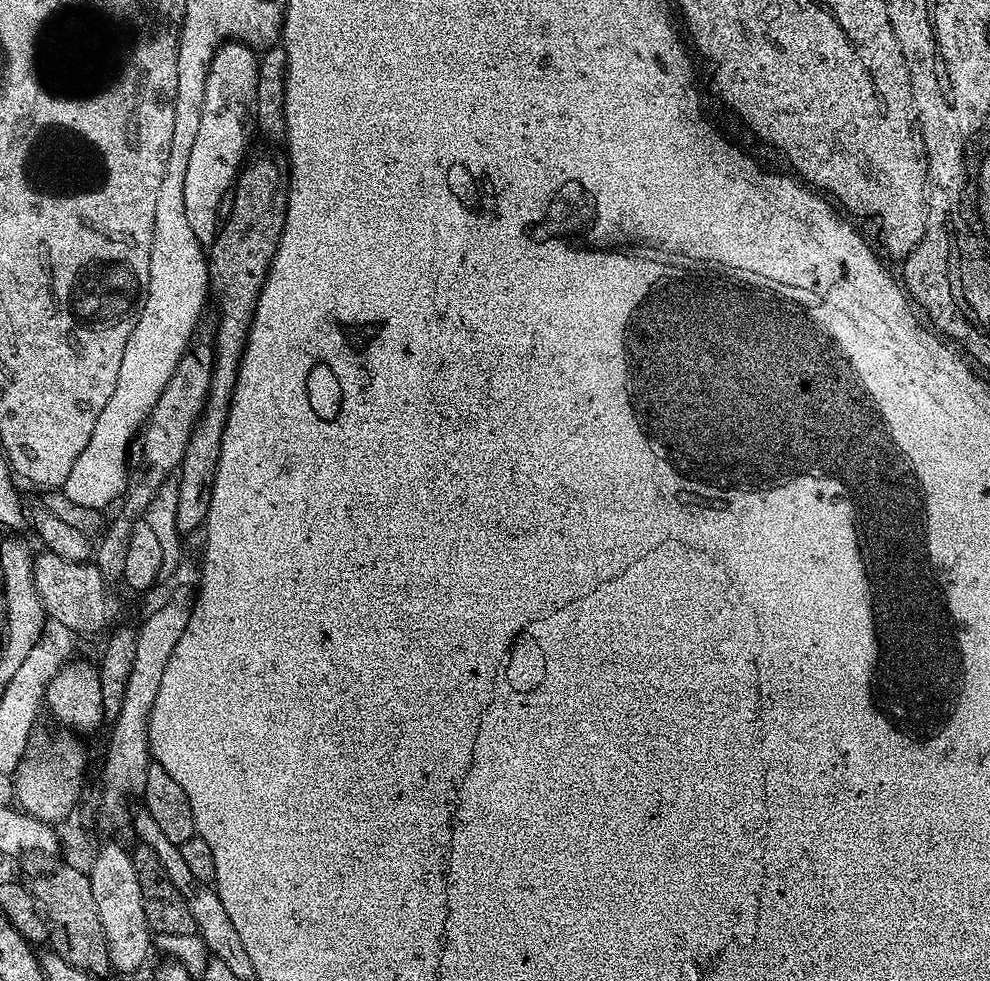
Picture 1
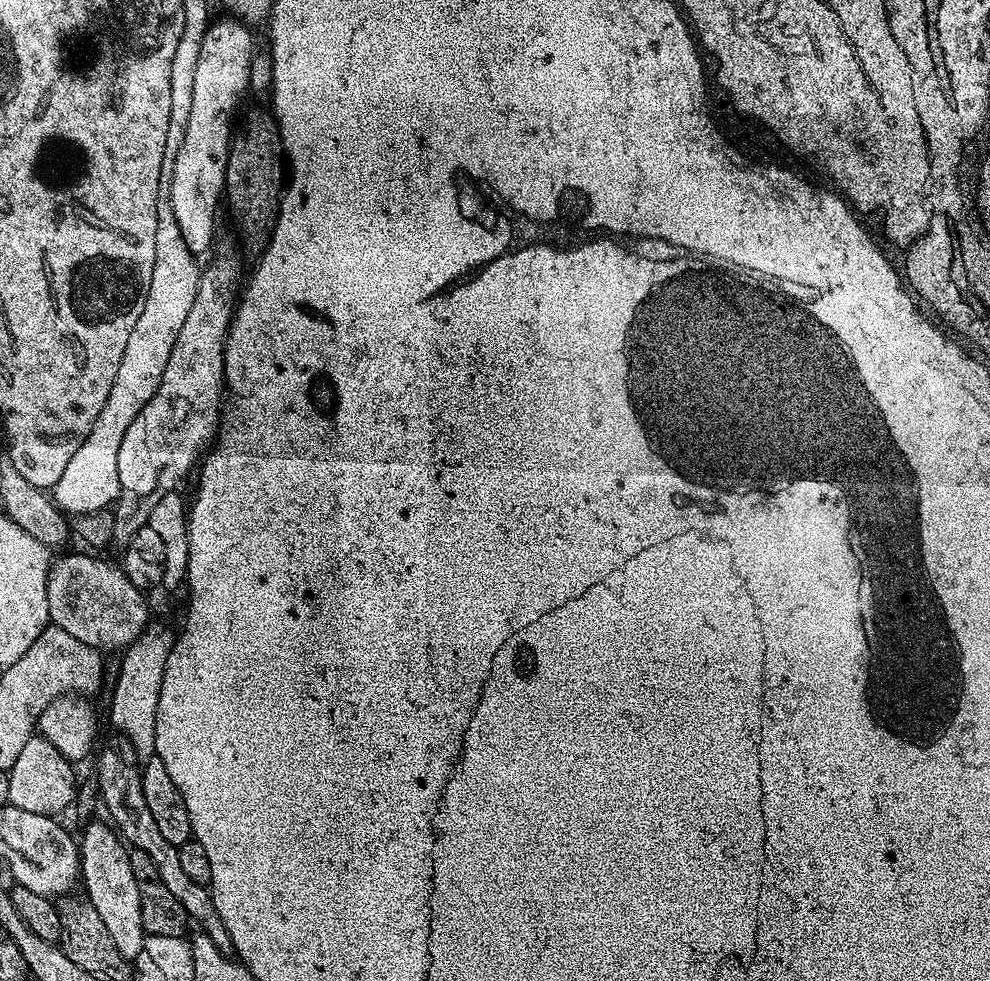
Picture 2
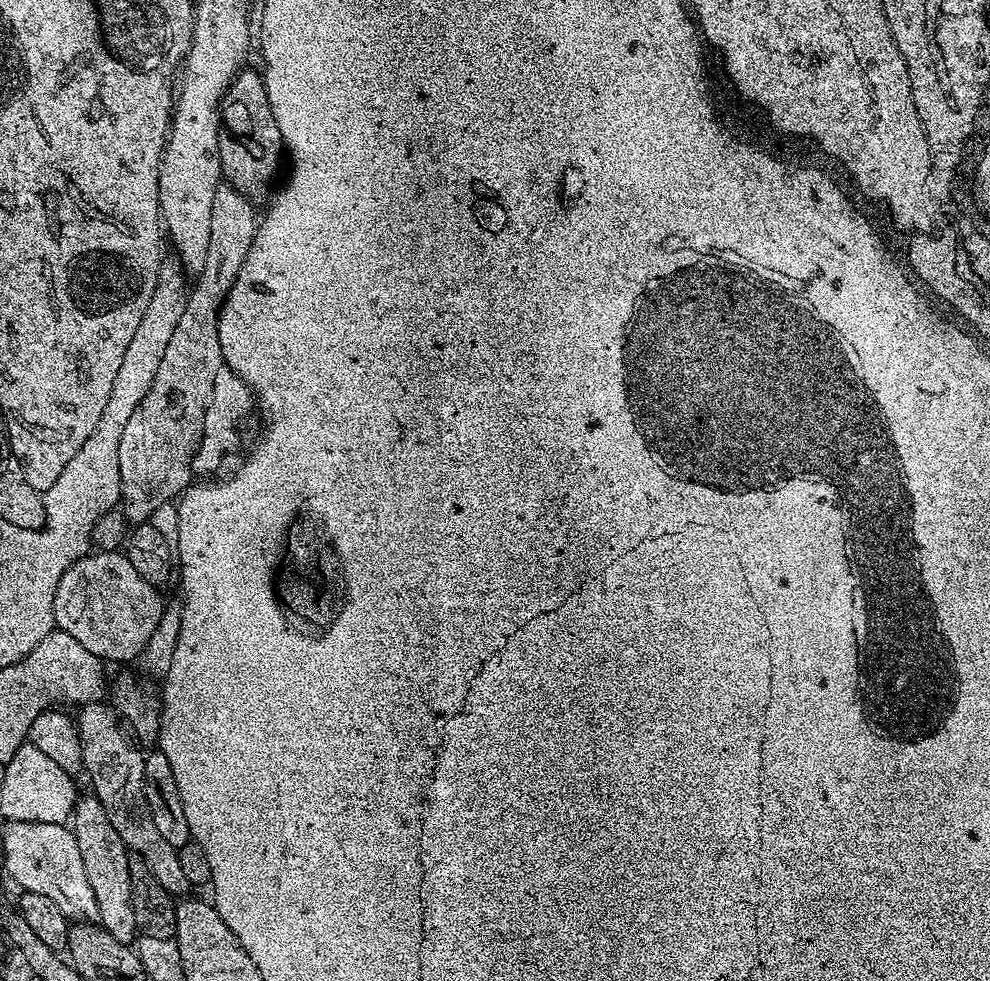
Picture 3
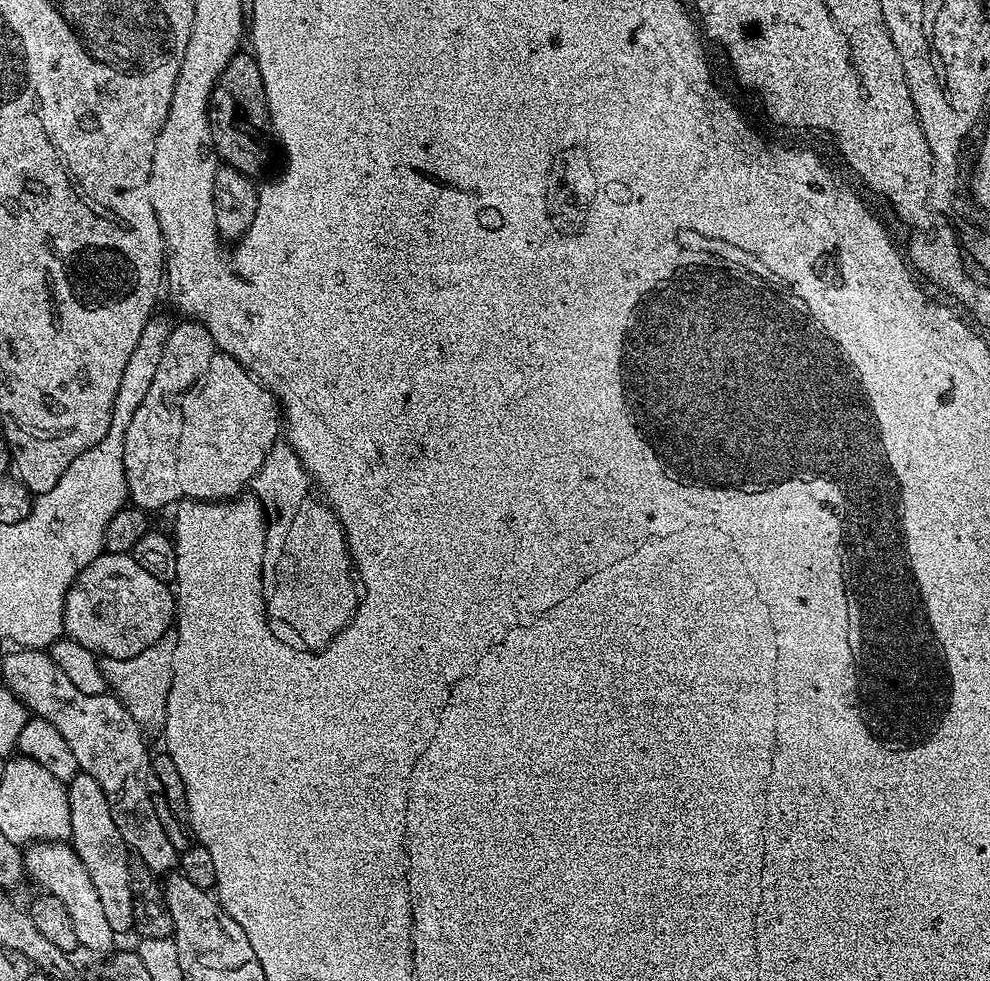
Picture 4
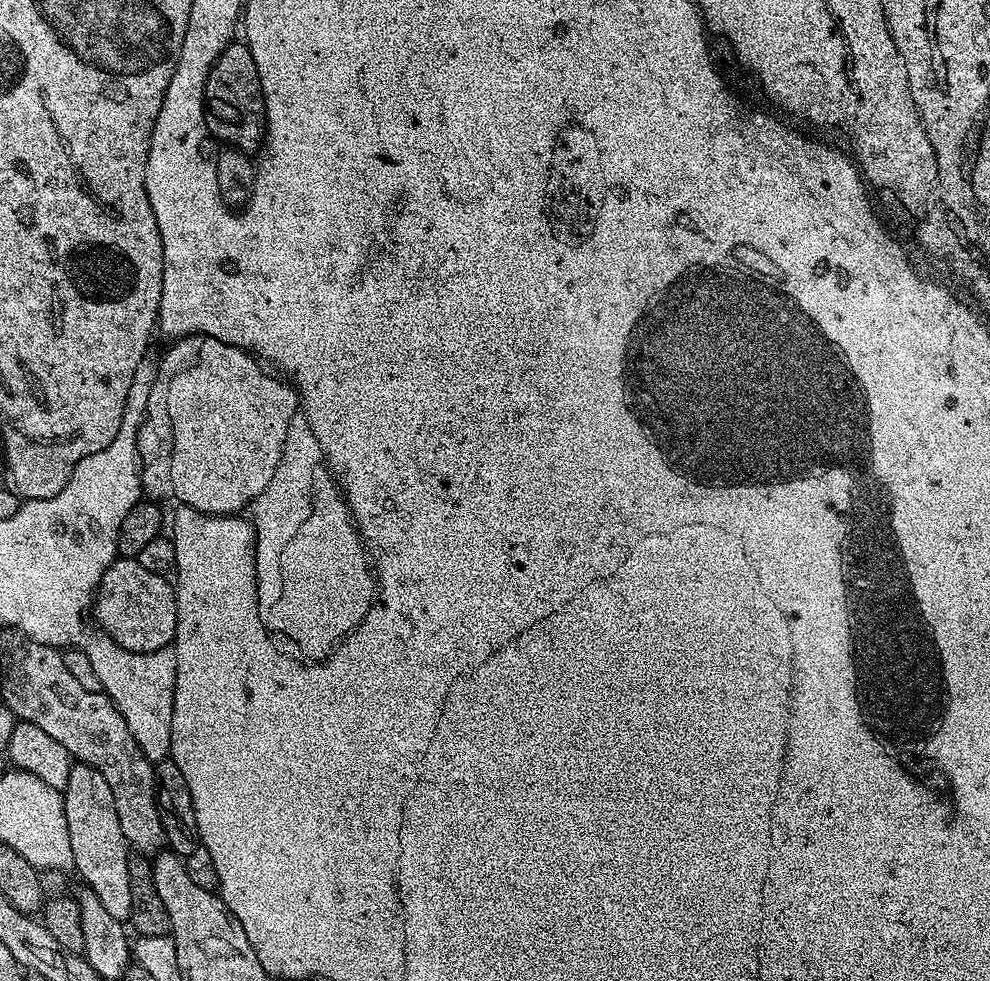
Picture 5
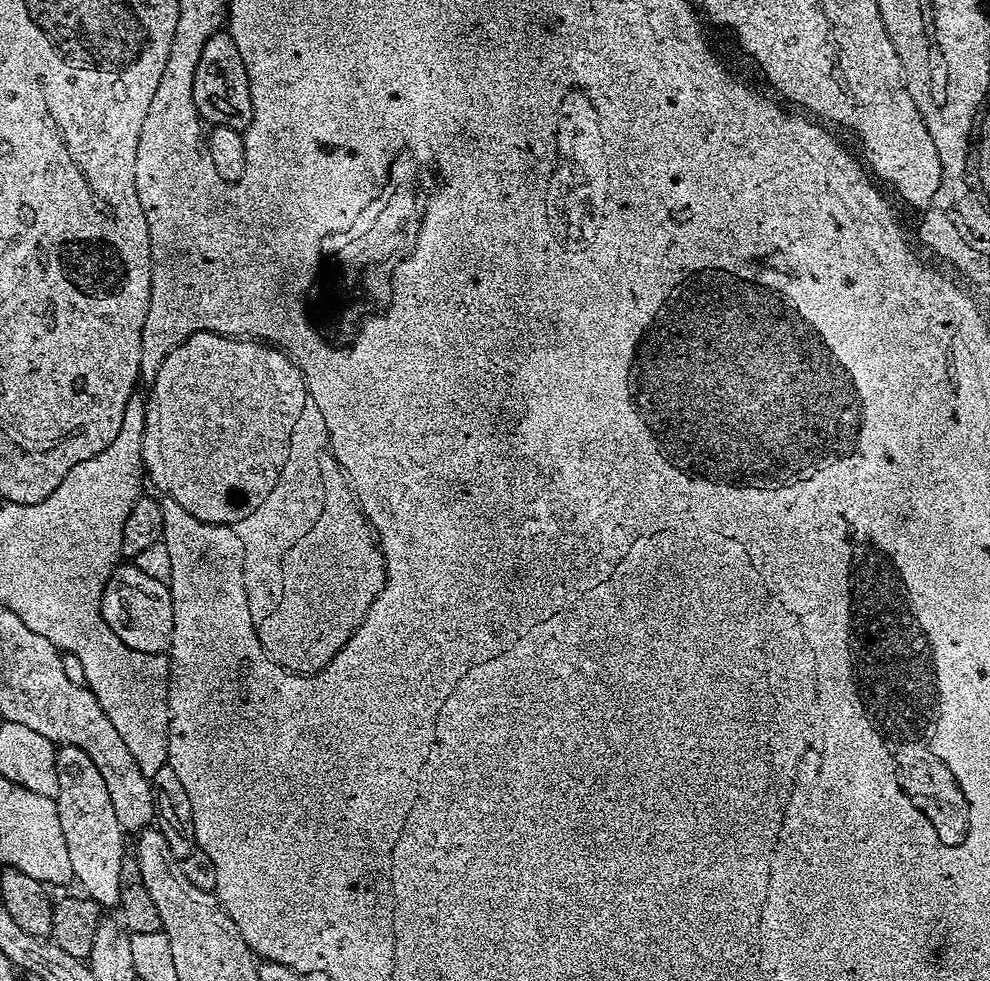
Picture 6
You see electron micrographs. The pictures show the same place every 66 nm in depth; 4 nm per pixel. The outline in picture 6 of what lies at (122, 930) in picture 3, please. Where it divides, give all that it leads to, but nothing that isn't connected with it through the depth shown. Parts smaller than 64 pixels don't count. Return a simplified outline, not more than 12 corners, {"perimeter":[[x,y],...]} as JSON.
{"perimeter":[[57,747],[54,797],[73,874],[120,902],[126,833],[94,758]]}

